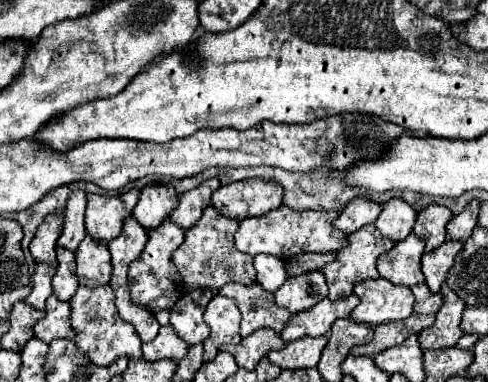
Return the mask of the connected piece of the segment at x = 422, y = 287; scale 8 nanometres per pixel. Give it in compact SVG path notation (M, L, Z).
M426 283L414 285L412 293L416 297L414 313L418 313L418 315L434 315L442 307L442 295L440 293L430 293Z

